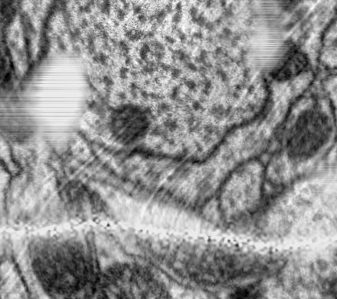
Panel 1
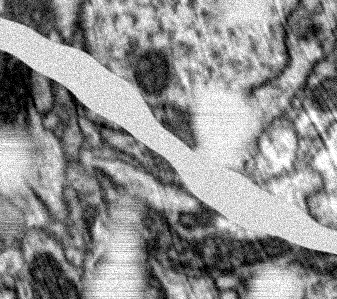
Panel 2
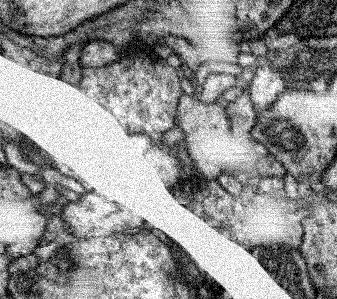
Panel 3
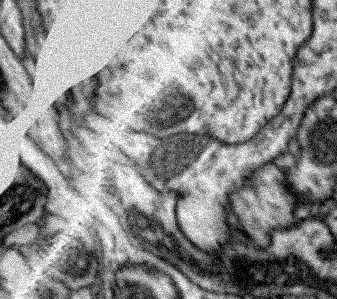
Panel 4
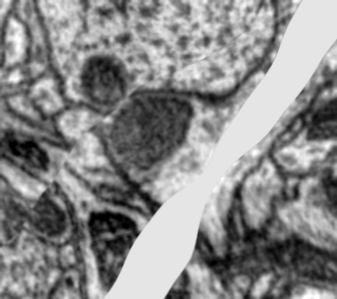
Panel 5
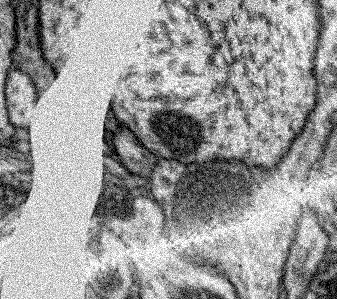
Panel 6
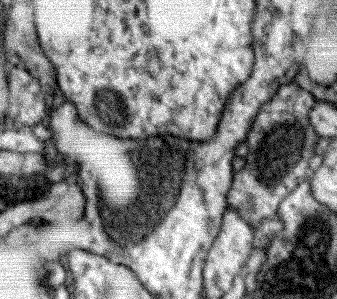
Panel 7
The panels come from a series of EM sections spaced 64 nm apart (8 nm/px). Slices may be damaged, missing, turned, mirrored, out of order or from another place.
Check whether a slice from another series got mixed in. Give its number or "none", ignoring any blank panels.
3

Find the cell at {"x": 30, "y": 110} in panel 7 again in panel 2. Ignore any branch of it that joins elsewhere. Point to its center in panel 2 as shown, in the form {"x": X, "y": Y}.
{"x": 41, "y": 83}

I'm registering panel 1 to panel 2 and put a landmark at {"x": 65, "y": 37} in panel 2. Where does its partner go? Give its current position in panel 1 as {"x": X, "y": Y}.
{"x": 31, "y": 31}

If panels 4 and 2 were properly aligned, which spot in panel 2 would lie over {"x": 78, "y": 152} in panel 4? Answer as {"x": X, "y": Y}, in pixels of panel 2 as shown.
{"x": 68, "y": 171}

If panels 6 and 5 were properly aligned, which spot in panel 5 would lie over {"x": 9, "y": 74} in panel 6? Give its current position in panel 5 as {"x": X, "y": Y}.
{"x": 9, "y": 22}

